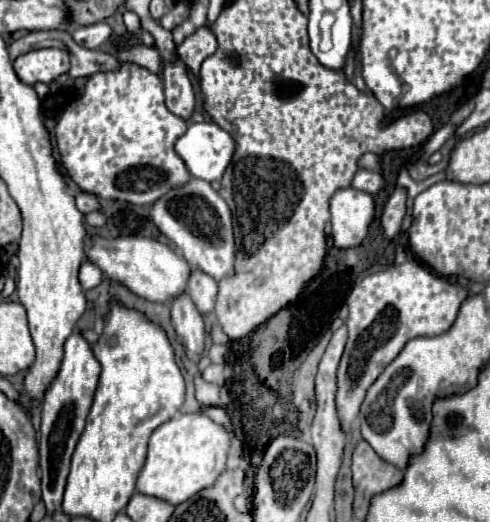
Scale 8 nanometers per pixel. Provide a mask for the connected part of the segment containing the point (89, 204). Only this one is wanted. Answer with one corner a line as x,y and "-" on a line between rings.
77,194
75,200
77,200
79,212
83,212
83,214
89,214
89,212
93,212
93,210
99,210
99,202
97,202
97,198
91,196
91,194

